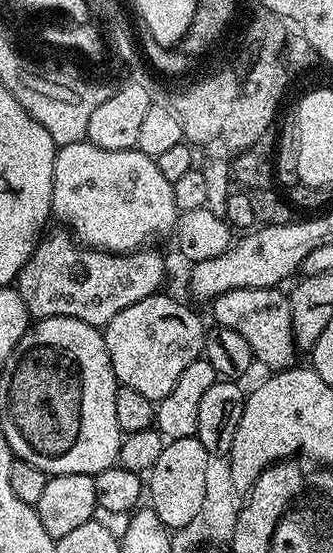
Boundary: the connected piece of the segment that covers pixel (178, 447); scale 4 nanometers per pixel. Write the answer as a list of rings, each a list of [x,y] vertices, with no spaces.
[[[196,437],[171,439],[166,444],[164,453],[152,465],[148,472],[149,478],[154,478],[154,500],[152,506],[156,516],[169,529],[188,525],[200,510],[204,500],[204,480],[207,477],[207,466],[210,454],[200,445]]]

